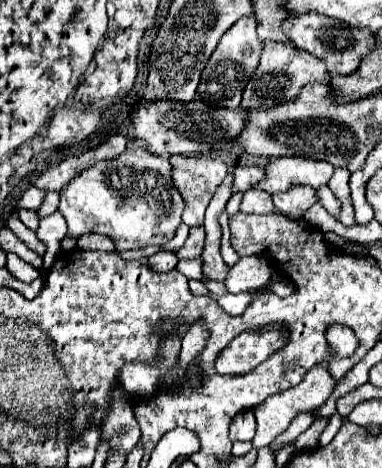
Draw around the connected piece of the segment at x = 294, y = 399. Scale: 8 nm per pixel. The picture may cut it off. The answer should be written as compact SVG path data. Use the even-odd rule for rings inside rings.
M316 363L316 367L312 367L300 385L296 385L294 389L288 389L284 391L282 395L272 395L268 401L260 403L256 409L254 409L254 415L256 415L256 449L262 449L266 445L270 445L280 433L284 433L288 429L288 425L292 423L292 419L302 413L302 411L314 411L318 407L322 407L328 397L332 395L336 387L336 381L332 379L330 371L328 371L328 363Z

